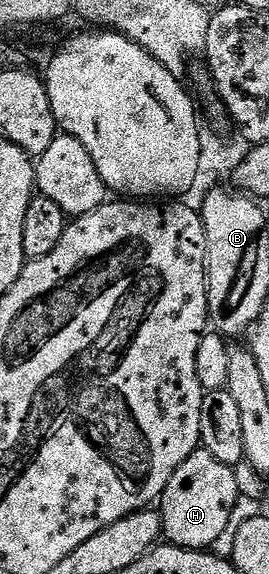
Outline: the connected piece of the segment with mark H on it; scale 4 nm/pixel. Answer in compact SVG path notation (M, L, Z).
M204 449L193 451L191 457L187 457L179 469L175 469L171 481L167 481L167 489L161 494L159 514L164 538L172 546L185 547L189 551L212 548L212 543L219 542L224 537L225 530L226 535L230 530L237 503L239 504L236 470L223 465L223 461L211 457L211 453Z

